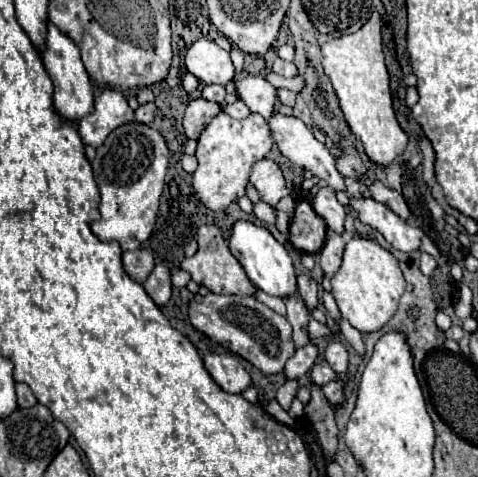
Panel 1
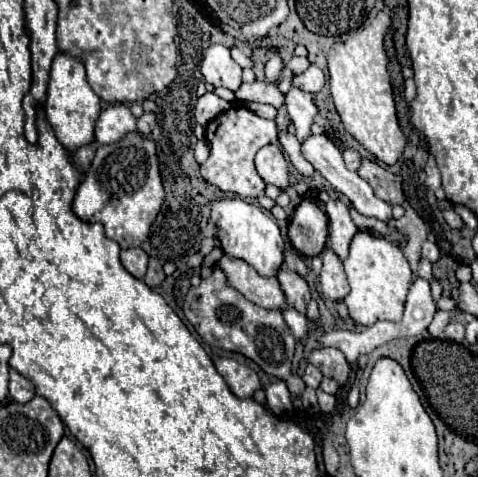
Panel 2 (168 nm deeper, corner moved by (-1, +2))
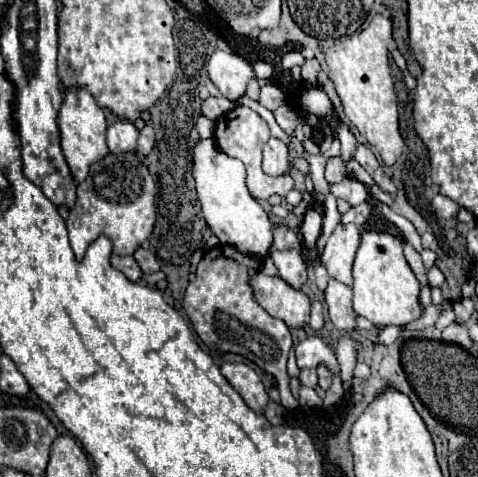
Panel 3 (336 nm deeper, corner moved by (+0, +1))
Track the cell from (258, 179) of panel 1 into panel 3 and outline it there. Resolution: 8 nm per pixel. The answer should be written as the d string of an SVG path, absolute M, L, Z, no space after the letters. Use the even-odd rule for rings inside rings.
M271 137L263 149L263 171L267 175L283 175L289 167L287 145L281 139Z

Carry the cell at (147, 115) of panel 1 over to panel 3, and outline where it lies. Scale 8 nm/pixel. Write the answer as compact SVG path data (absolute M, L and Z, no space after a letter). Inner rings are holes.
M147 123L147 125L139 131L139 147L137 147L137 151L147 157L147 155L153 151L153 147L155 147L155 131L153 131L153 127Z

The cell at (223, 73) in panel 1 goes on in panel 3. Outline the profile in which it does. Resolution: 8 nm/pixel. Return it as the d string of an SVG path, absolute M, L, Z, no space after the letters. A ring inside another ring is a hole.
M217 49L207 63L209 79L217 85L217 89L231 101L237 101L245 95L247 83L255 77L249 61L235 53L227 53Z

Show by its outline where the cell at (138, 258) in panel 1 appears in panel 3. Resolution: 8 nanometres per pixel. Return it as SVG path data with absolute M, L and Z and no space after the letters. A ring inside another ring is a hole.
M113 255L111 257L111 265L117 269L117 271L121 271L129 281L141 281L141 269L139 269L139 265L135 263L135 259L133 257L129 257L129 255L125 255L125 257L119 257L119 255Z

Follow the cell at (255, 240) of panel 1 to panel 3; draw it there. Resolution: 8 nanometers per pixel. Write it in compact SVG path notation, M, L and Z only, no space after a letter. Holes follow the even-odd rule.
M213 137L199 139L193 147L193 179L197 187L197 199L203 209L203 217L211 231L225 245L233 245L247 255L265 257L271 247L273 231L271 221L263 207L251 197L245 185L245 165L243 161L225 155Z

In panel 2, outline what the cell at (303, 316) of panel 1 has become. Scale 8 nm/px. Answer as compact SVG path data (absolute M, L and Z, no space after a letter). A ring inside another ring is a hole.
M282 268L276 278L278 278L280 286L282 286L282 292L286 296L288 306L298 310L300 314L306 314L306 306L310 302L310 288L308 288L306 280L300 278L298 274L292 274L286 268Z

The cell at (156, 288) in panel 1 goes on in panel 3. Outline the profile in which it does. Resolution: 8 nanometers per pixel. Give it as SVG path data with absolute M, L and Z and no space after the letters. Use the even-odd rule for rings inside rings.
M139 247L137 251L135 251L135 261L139 263L139 267L141 267L141 271L143 273L153 273L153 271L159 271L159 263L157 263L157 259L155 259L155 255L151 253L151 251L147 251L147 249L143 249L143 247Z

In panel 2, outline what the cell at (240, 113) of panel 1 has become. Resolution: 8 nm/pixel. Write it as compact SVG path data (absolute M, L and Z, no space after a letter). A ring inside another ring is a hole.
M242 102L242 106L246 106L250 112L262 116L262 118L276 118L276 108L268 106L268 104L258 104L258 102Z

